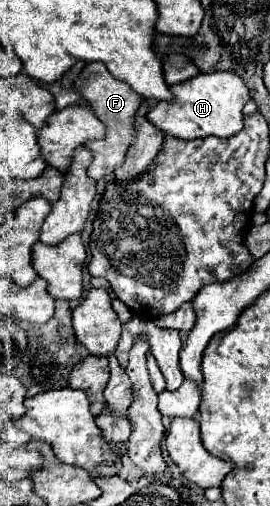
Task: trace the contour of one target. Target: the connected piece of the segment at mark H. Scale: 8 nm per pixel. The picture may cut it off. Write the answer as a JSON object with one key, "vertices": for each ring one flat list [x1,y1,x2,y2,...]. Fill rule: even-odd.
{"vertices":[[199,73,193,79,171,85,175,95,173,101,159,101,149,113,149,121,157,125,157,129,179,137,179,139,199,139,199,137,231,137,243,129,243,107,251,101,249,89,241,77,235,73]]}

